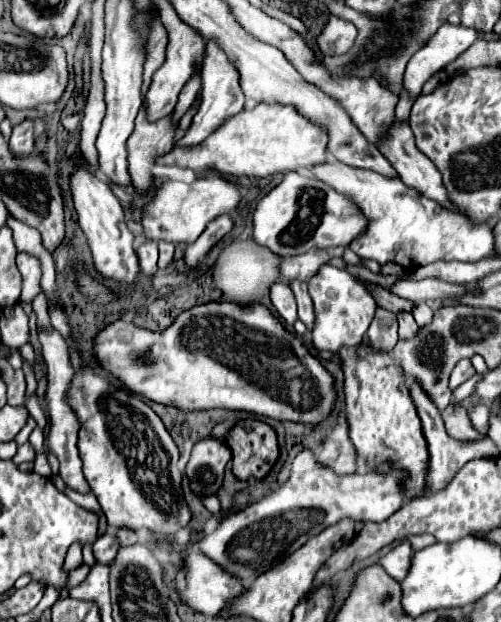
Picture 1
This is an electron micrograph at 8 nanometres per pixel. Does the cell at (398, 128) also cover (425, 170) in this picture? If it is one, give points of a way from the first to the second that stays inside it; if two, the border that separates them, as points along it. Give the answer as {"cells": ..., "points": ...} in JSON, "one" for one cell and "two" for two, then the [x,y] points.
{"cells":"one","points":[[400,157],[424,166]]}

